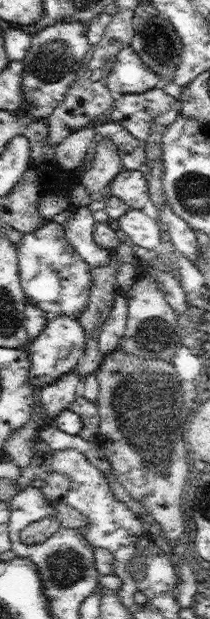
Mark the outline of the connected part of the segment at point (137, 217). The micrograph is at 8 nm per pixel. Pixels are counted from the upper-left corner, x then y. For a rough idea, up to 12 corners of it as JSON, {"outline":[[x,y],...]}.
{"outline":[[142,210],[118,219],[120,229],[140,247],[154,249],[162,227]]}

